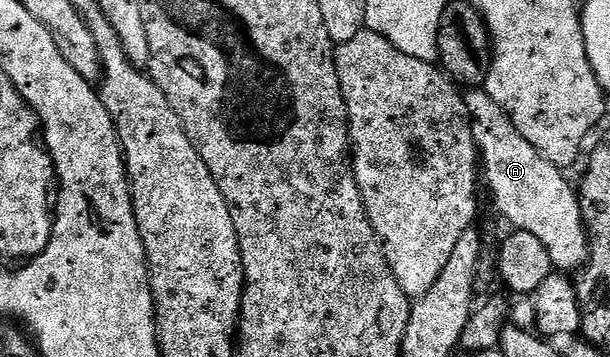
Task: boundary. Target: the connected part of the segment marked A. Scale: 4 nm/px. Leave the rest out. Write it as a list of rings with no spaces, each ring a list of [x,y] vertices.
[[[469,90],[464,93],[465,105],[469,111],[469,117],[473,119],[473,137],[477,143],[479,153],[479,168],[483,173],[483,180],[489,183],[489,192],[501,211],[505,220],[513,223],[512,227],[519,232],[530,232],[547,246],[547,252],[551,258],[554,269],[561,274],[573,274],[585,267],[589,259],[589,238],[585,226],[585,219],[581,216],[581,202],[578,193],[569,185],[566,173],[553,164],[540,150],[531,146],[523,134],[513,124],[509,117],[483,90]]]

